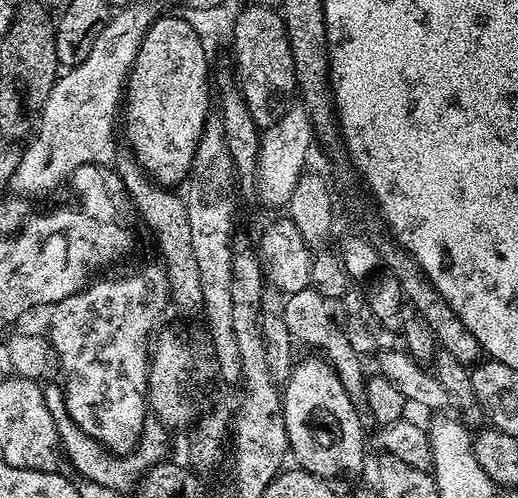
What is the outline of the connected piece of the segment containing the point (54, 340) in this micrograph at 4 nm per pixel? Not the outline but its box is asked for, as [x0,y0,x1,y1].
[48,263,168,456]

